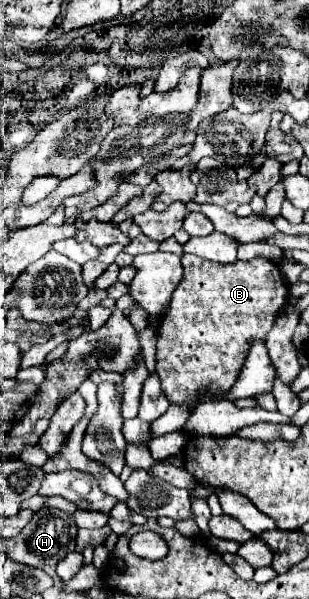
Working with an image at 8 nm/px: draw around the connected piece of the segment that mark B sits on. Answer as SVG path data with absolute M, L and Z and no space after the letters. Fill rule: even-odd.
M183 255L183 279L175 289L169 307L161 315L157 327L157 367L163 393L173 405L197 407L207 399L221 401L225 393L235 385L243 363L249 355L253 339L267 339L269 331L281 313L281 307L289 299L289 285L281 275L275 261L255 257L251 261L215 263L199 259L197 255Z

